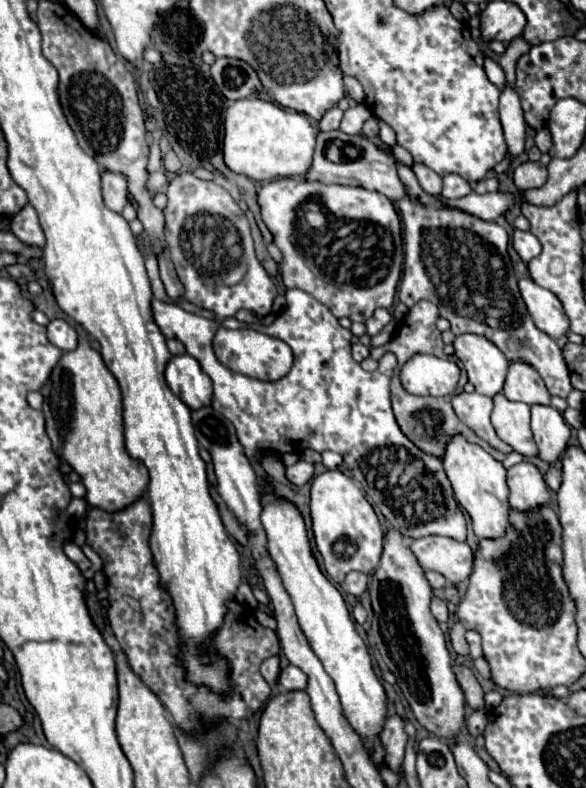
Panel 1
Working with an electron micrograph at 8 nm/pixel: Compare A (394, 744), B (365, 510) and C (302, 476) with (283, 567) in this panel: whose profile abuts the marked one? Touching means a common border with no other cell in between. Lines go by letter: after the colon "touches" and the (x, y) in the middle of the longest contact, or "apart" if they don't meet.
A: touches (380, 743)
B: touches (331, 580)
C: apart

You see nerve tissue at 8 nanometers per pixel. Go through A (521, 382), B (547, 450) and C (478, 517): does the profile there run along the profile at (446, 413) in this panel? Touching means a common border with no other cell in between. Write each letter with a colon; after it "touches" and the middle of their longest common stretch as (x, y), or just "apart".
A: apart
B: apart
C: touches (471, 443)

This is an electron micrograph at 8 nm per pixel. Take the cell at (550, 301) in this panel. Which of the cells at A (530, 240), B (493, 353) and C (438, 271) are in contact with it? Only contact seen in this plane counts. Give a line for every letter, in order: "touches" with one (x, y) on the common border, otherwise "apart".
A: apart
B: apart
C: touches (529, 312)

